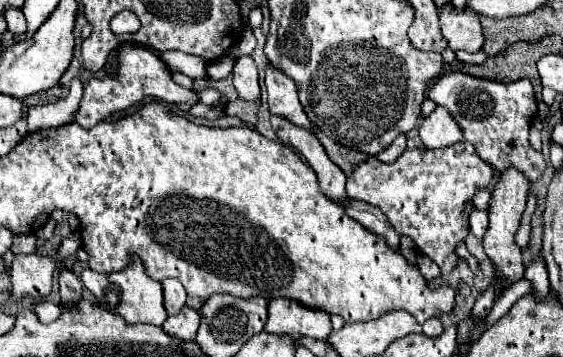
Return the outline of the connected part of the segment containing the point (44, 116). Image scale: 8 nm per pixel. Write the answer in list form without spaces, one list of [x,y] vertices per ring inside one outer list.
[[[74,77],[70,93],[64,101],[30,107],[30,111],[28,111],[28,131],[52,129],[52,127],[60,127],[60,125],[70,123],[74,119],[74,113],[78,111],[80,97],[82,97],[82,81],[80,81],[80,77]]]

